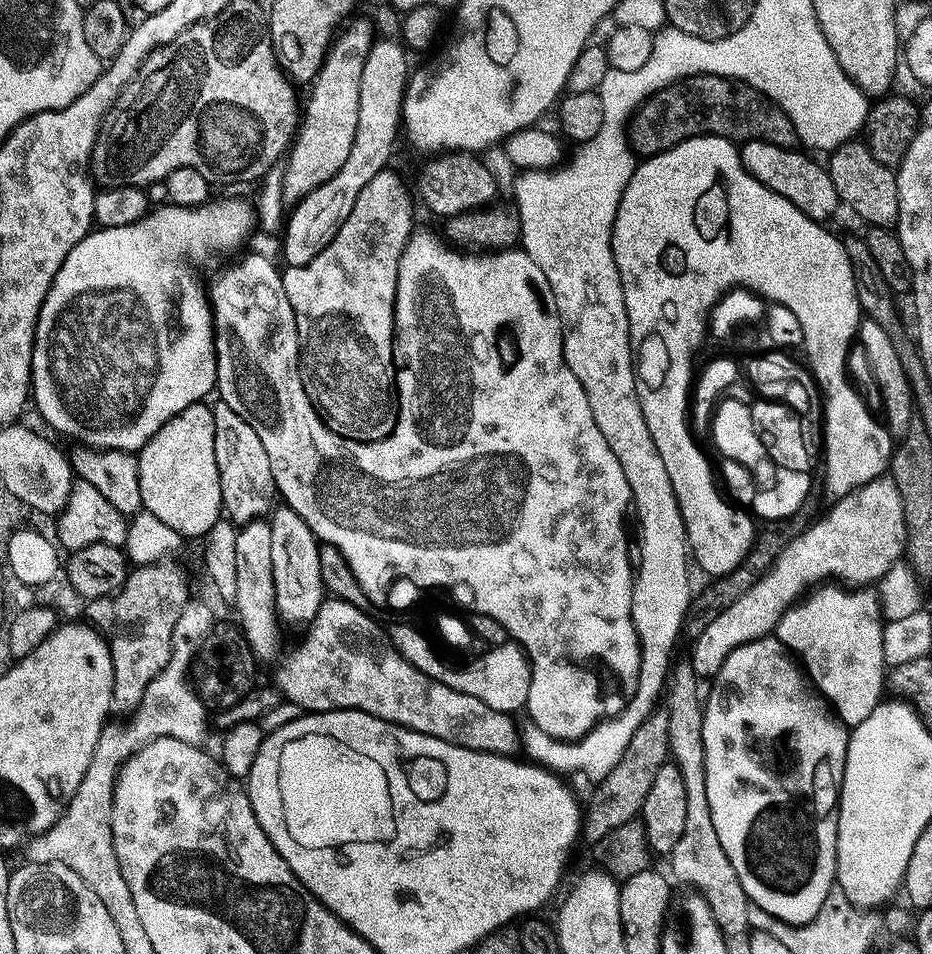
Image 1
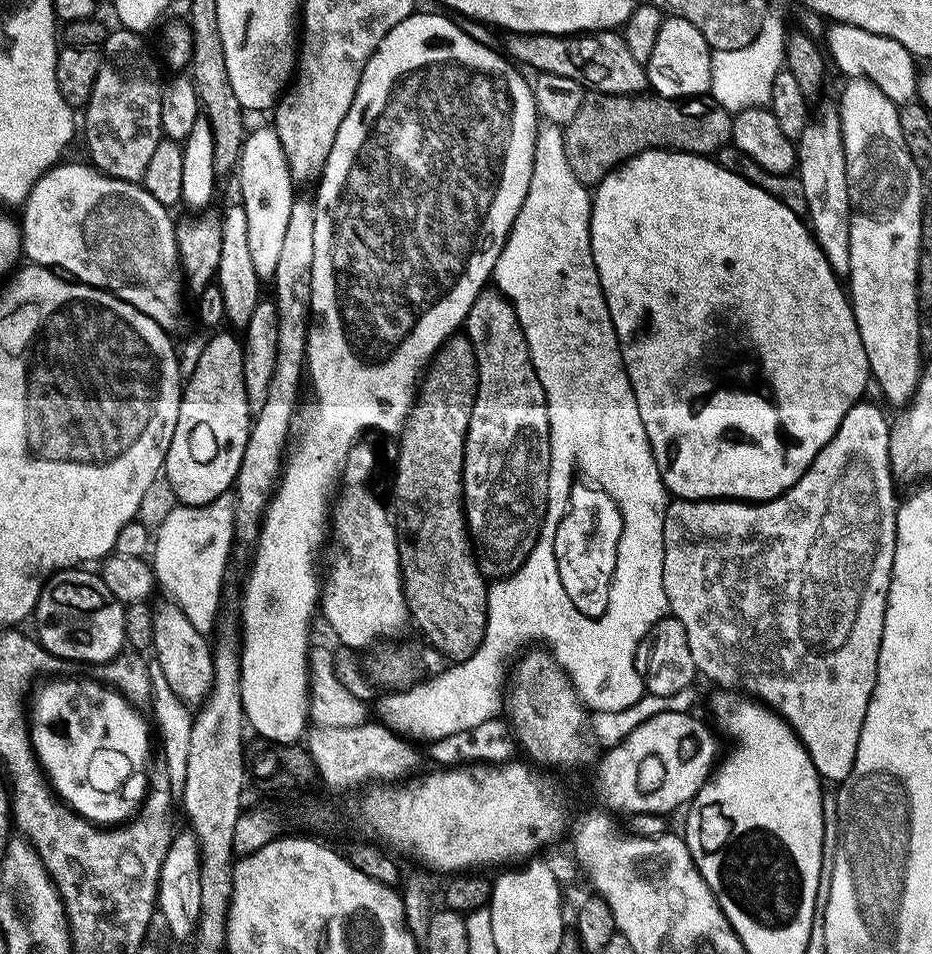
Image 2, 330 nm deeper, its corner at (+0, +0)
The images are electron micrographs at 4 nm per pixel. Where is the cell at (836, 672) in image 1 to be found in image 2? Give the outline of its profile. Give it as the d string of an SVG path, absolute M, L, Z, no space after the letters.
M861 402L855 404L850 410L850 414L846 414L846 418L842 422L842 426L838 426L838 434L834 434L834 438L824 447L818 454L818 458L808 467L808 473L790 489L779 496L777 500L769 500L767 502L756 502L749 506L744 502L717 502L714 500L677 500L673 499L669 503L666 510L666 562L664 563L664 585L666 586L666 598L671 615L678 622L682 622L682 626L686 626L686 638L690 638L690 650L694 653L694 666L697 673L701 677L704 676L708 680L713 680L720 690L732 690L736 685L736 672L732 667L735 666L740 671L739 687L751 699L761 703L766 708L772 709L776 715L788 721L788 725L796 731L796 736L806 746L806 750L810 754L810 758L814 762L814 766L818 770L821 780L825 782L843 782L850 778L850 774L854 770L854 762L858 758L858 742L862 742L862 726L866 726L866 714L870 710L870 702L874 698L874 690L878 682L878 658L882 654L882 634L886 630L886 606L888 605L888 595L890 594L890 582L894 574L894 554L896 553L896 513L898 511L898 499L896 500L896 488L898 489L897 481L892 474L892 463L890 462L890 438L892 437L893 425L888 424L888 420L884 417L884 412L876 404L868 404L869 402Z

